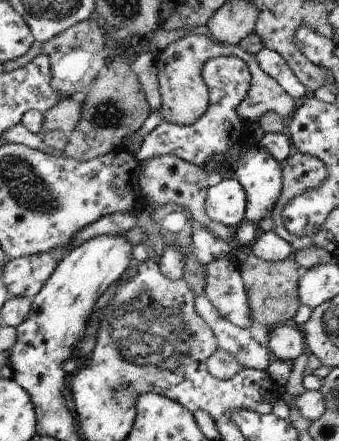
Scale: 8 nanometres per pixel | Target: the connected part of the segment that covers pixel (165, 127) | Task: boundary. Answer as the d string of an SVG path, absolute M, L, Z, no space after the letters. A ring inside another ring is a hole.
M222 56L207 63L204 76L210 88L210 105L203 117L199 117L199 121L195 121L193 125L175 125L165 120L161 121L144 137L139 153L134 154L140 162L147 158L159 157L159 155L174 155L205 171L207 159L211 155L219 155L221 165L217 167L217 172L223 166L228 167L228 164L234 166L233 163L230 163L230 150L235 144L250 143L250 135L253 131L253 122L244 123L238 115L238 105L242 103L251 89L249 69L241 58L233 59L232 56Z

